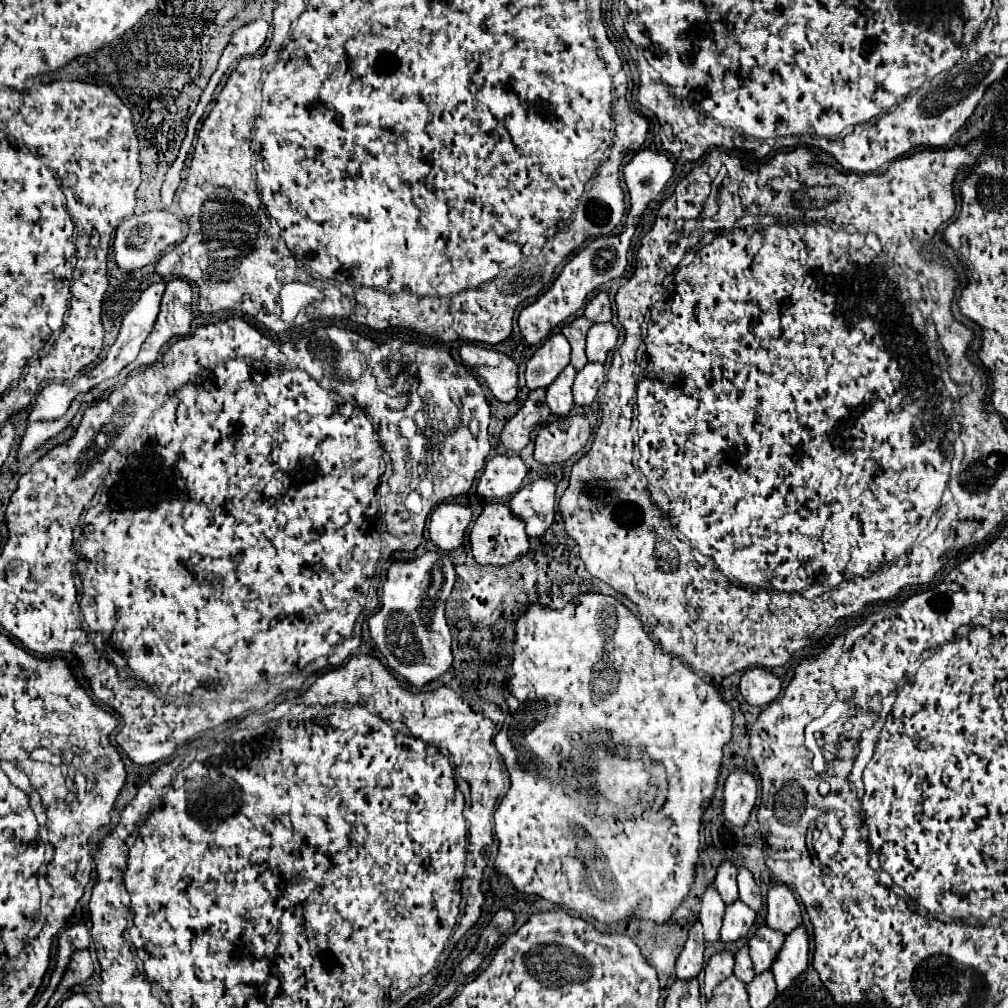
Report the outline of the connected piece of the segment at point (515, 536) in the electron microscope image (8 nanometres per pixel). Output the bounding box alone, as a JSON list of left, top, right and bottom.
[468,503,528,565]

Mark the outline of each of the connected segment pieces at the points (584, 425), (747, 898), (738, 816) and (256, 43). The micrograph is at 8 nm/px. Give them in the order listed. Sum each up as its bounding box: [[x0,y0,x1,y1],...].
[[534,415,592,465],[738,869,764,913],[724,771,756,827],[220,19,268,73]]

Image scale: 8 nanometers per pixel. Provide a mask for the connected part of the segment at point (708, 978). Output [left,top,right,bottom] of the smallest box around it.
[704,951,734,1001]

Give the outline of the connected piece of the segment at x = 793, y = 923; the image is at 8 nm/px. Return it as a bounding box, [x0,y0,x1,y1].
[766,885,802,935]

